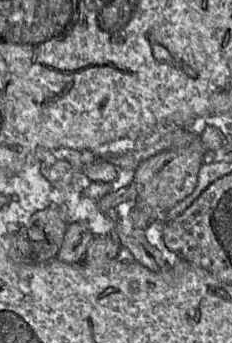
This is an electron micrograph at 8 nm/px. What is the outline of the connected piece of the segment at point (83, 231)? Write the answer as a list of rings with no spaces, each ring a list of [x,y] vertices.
[[[86,223],[70,224],[56,258],[65,263],[82,261],[89,244],[94,238],[95,236]]]

